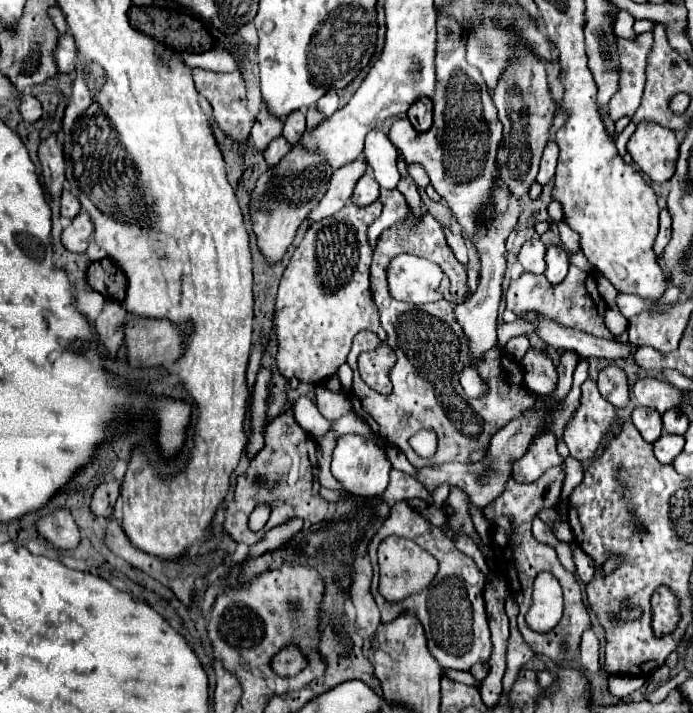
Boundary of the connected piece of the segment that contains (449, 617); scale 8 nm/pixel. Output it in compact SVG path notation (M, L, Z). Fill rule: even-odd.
M398 501L392 507L392 513L386 519L386 523L380 527L378 535L372 539L368 553L370 553L370 561L372 561L372 567L374 567L372 595L374 595L374 599L376 599L378 607L380 607L384 623L394 619L394 617L398 617L402 611L414 611L418 615L418 619L424 623L430 653L438 659L438 663L444 669L468 671L474 663L486 663L490 659L492 641L490 641L486 603L484 603L486 577L482 575L478 565L468 555L464 555L462 551L456 549L452 539L440 527L434 527L428 519L424 519L418 511L414 511L406 501ZM390 535L414 539L422 549L432 553L440 563L440 569L438 569L434 581L424 591L420 591L416 595L410 595L408 599L398 601L398 603L390 603L378 593L376 551L378 551L378 545ZM470 617L472 617L472 643L470 643Z

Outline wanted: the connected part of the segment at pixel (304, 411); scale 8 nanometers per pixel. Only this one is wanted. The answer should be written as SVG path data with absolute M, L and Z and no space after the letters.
M300 397L294 403L294 417L298 419L300 427L314 437L322 437L330 431L330 421L320 415L318 407L308 397Z

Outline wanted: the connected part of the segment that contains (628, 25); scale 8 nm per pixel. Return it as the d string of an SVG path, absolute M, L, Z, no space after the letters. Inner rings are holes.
M618 11L618 19L616 19L616 25L614 25L614 33L616 35L620 35L620 37L624 37L624 39L634 39L634 29L632 29L632 25L634 25L634 17L628 13L628 11Z

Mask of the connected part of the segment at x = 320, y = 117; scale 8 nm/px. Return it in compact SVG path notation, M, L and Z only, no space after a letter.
M314 105L312 107L308 107L306 109L306 131L312 131L312 129L316 129L316 125L320 123L320 121L324 121L326 119L326 115L324 113L320 113Z

